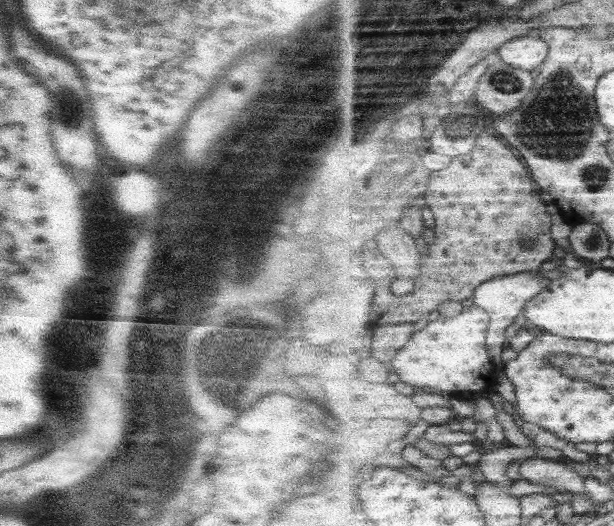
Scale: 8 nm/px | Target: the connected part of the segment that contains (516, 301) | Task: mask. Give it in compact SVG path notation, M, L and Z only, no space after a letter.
M522 272L513 276L502 276L489 282L483 283L478 286L473 297L474 305L484 308L491 316L491 324L489 327L489 337L487 343L489 344L490 355L492 355L492 361L498 370L504 370L504 359L502 359L502 353L506 351L506 343L510 338L506 337L508 333L508 327L516 323L516 319L523 314L528 303L530 303L538 294L542 291L549 289L553 283L548 278L538 277L531 272Z

